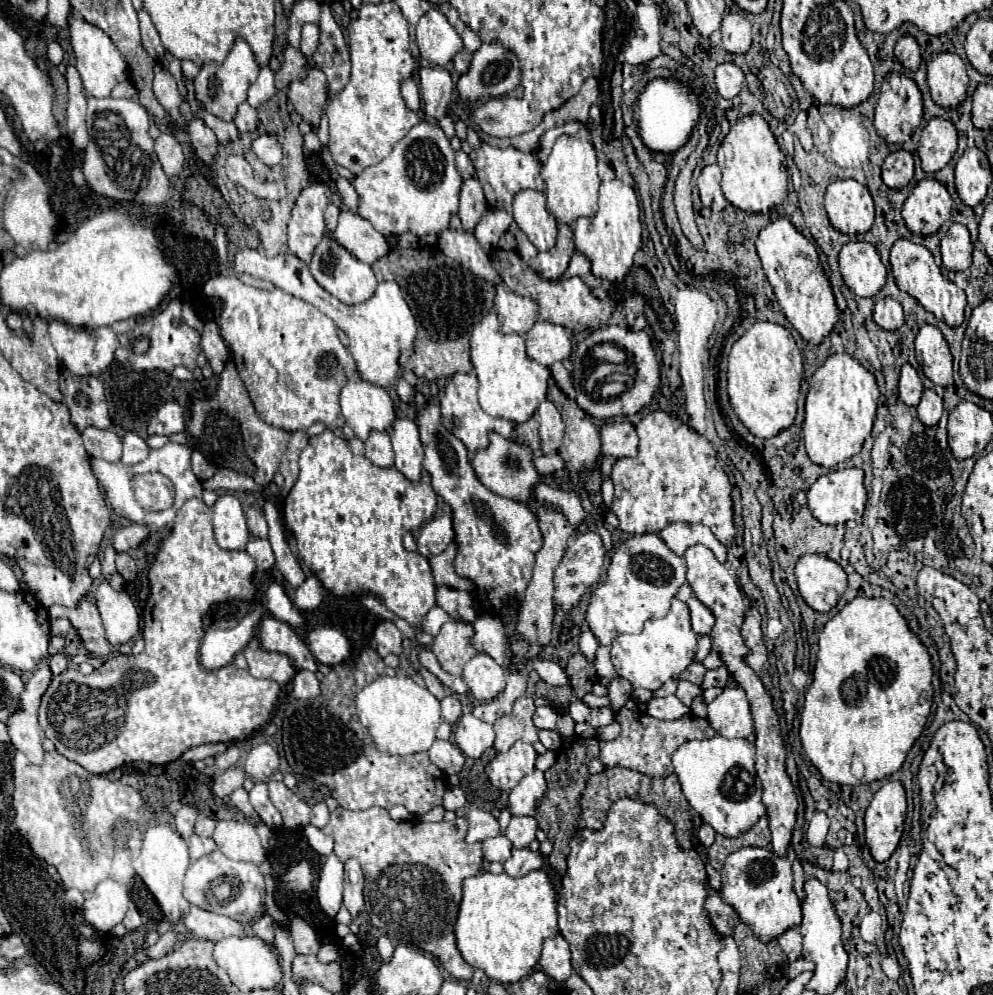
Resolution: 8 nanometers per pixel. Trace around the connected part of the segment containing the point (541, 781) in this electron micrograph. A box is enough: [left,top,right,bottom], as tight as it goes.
[508,770,546,816]

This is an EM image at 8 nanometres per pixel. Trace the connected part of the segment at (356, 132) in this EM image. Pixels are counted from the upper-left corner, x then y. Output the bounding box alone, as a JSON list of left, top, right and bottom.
[326,2,420,174]

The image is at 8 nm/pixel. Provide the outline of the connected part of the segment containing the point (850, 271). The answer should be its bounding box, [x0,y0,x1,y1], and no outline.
[840,240,886,296]

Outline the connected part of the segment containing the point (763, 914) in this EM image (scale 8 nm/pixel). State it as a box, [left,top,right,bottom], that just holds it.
[722,848,802,942]

